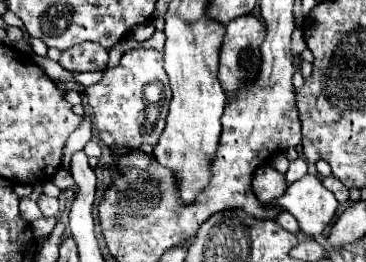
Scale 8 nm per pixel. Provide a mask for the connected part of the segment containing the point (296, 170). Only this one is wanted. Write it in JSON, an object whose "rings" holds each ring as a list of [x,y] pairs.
{"rings":[[[293,159],[293,161],[289,163],[289,171],[285,173],[287,185],[291,185],[291,183],[297,181],[297,179],[301,179],[305,173],[307,173],[307,163],[305,163],[303,159]]]}

